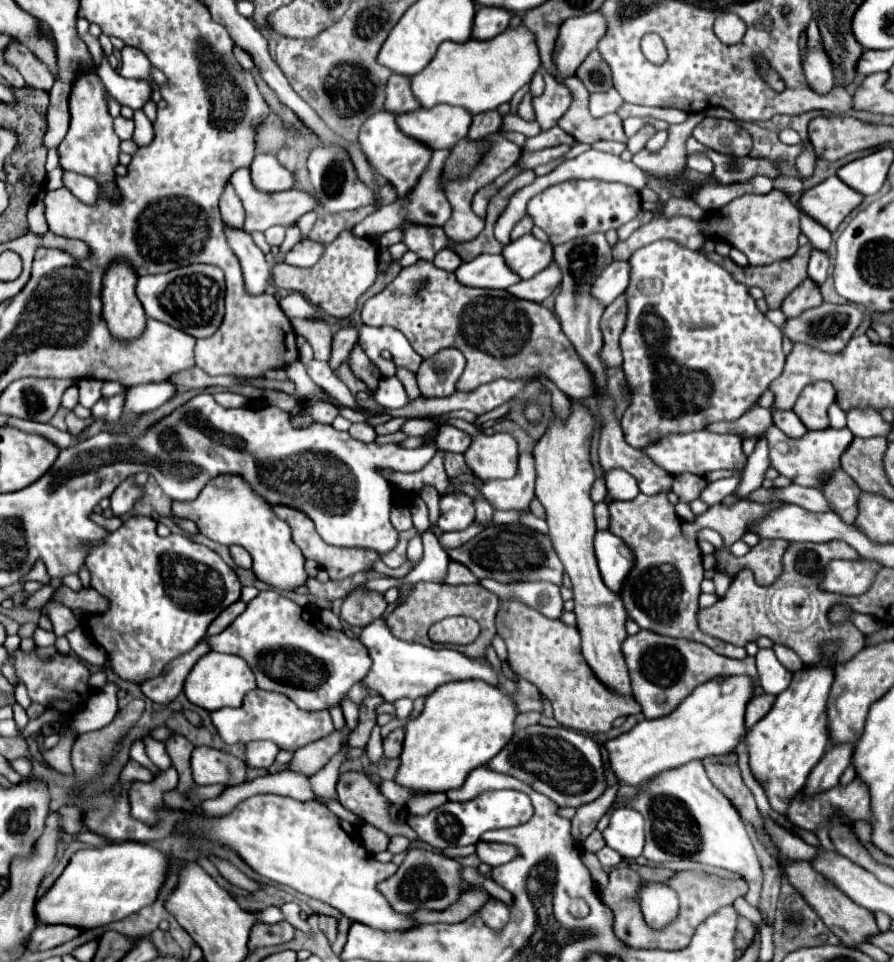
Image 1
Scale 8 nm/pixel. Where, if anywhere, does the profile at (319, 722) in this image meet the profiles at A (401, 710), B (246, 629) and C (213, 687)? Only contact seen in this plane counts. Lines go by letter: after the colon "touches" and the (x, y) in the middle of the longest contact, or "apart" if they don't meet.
A: apart
B: touches (291, 700)
C: touches (234, 706)

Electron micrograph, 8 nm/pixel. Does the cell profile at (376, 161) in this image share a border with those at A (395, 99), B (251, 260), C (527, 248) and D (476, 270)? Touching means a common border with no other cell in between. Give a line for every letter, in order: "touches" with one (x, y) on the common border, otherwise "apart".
A: touches (390, 112)
B: apart
C: apart
D: apart

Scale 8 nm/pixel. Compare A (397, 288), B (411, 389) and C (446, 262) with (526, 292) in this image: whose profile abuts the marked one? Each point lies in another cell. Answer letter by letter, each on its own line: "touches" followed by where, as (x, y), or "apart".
A: touches (522, 298)
B: apart
C: apart

